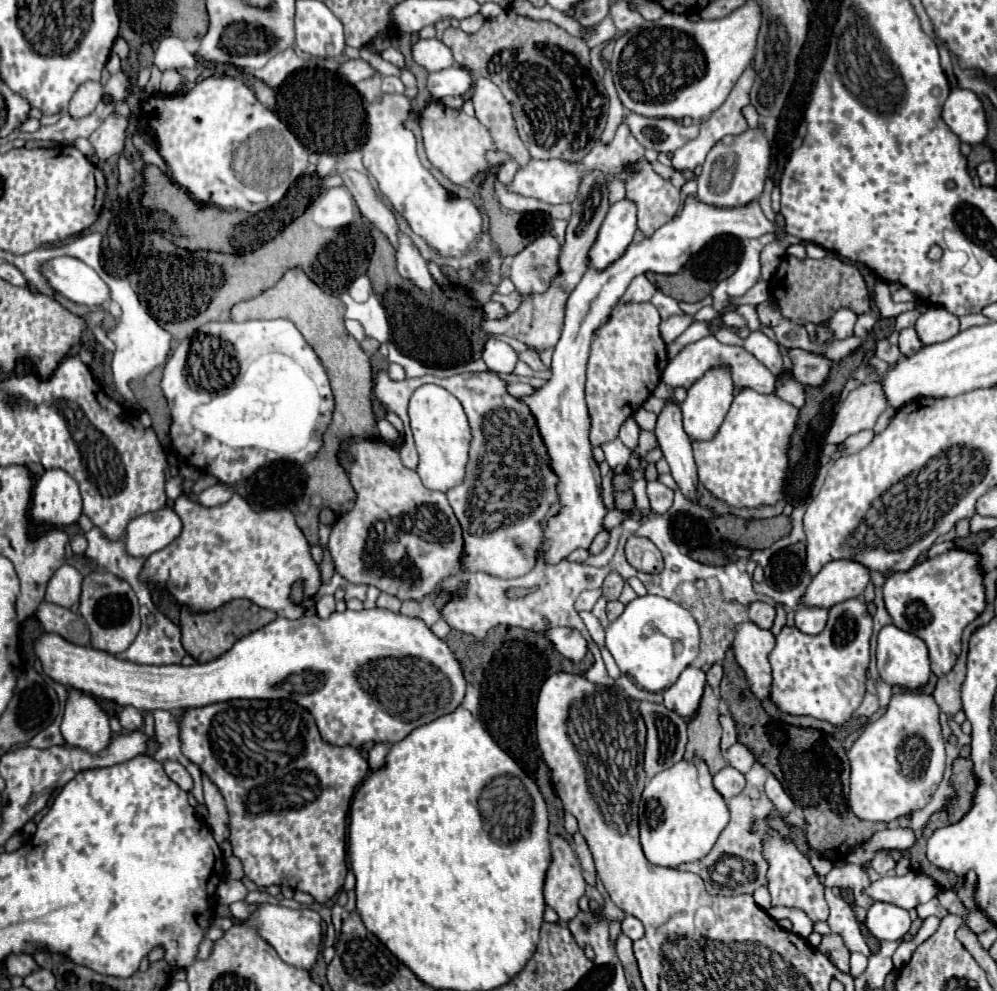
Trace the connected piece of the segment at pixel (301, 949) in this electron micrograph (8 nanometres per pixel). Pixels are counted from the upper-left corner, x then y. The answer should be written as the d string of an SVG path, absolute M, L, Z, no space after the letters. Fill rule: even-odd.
M260 904L260 908L244 922L248 926L254 926L260 936L274 946L274 950L278 952L278 956L294 966L294 968L302 968L302 970L312 970L320 952L320 942L322 942L322 918L318 912L310 910L310 908L300 908L300 910L292 910L292 908L284 908L280 904Z

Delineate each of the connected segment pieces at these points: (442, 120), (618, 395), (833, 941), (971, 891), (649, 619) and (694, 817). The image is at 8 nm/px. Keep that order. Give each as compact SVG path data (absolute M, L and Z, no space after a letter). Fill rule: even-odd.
M430 102L422 110L420 128L428 160L456 184L466 184L478 172L484 172L488 168L486 154L490 150L496 150L496 144L488 128L484 128L484 124L480 124L478 118L464 114L462 108L448 108L442 102Z
M618 302L606 324L596 328L586 366L586 404L592 418L592 446L618 438L622 422L652 396L668 364L666 344L660 338L658 326L660 314L652 302Z
M828 934L828 936L822 936L822 942L818 946L818 950L822 954L826 954L842 972L848 972L850 966L848 966L848 960L850 960L850 950L846 948L842 936L838 934Z
M968 872L960 890L958 890L958 898L962 900L964 908L968 910L976 910L976 900L974 900L974 894L976 894L976 872Z
M638 596L606 628L606 648L622 674L648 692L668 690L680 672L694 664L700 650L700 630L690 610L662 596Z
M682 760L656 774L646 784L640 802L640 842L652 864L676 868L678 864L704 858L726 828L728 820L730 812L726 800L716 792L712 774L704 760Z

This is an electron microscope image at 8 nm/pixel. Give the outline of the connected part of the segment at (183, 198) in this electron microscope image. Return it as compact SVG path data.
M150 164L146 170L144 170L144 180L146 184L142 186L142 206L144 208L158 208L158 210L164 210L168 212L172 218L176 218L176 222L180 224L180 230L182 230L182 236L172 236L168 234L168 238L172 242L176 242L178 246L186 248L186 250L216 250L216 252L234 252L234 246L232 246L232 232L236 228L238 222L244 222L248 220L248 214L242 214L242 212L226 212L226 210L220 210L216 206L208 206L208 204L200 204L196 200L192 200L192 196L182 190L178 184L174 184L170 180L170 176L166 172L162 172L158 166Z

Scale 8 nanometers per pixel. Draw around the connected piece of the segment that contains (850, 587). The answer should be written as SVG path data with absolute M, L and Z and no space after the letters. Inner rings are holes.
M832 560L812 580L802 596L806 606L832 608L838 602L856 598L870 582L870 570L856 560Z

